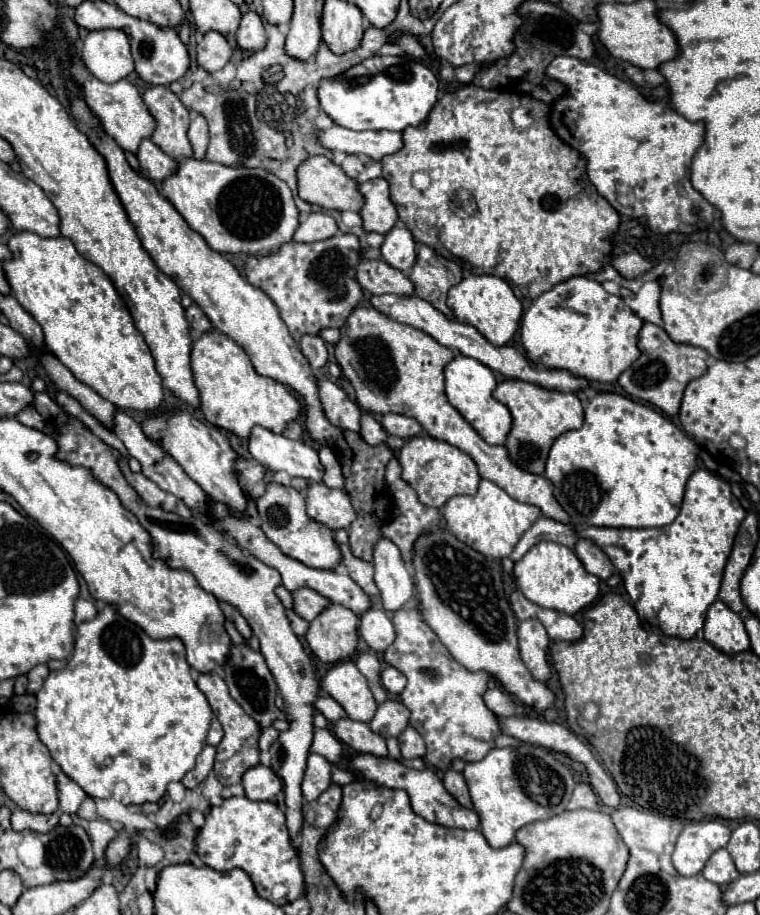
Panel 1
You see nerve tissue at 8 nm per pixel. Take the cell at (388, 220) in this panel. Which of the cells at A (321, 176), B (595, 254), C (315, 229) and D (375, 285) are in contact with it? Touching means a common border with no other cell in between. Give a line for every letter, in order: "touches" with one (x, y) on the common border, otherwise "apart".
A: touches (362, 195)
B: touches (390, 196)
C: apart
D: apart

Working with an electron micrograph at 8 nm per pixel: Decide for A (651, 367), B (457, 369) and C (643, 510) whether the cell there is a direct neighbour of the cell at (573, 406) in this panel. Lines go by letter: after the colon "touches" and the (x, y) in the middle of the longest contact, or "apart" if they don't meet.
A: apart
B: touches (506, 406)
C: touches (561, 434)

